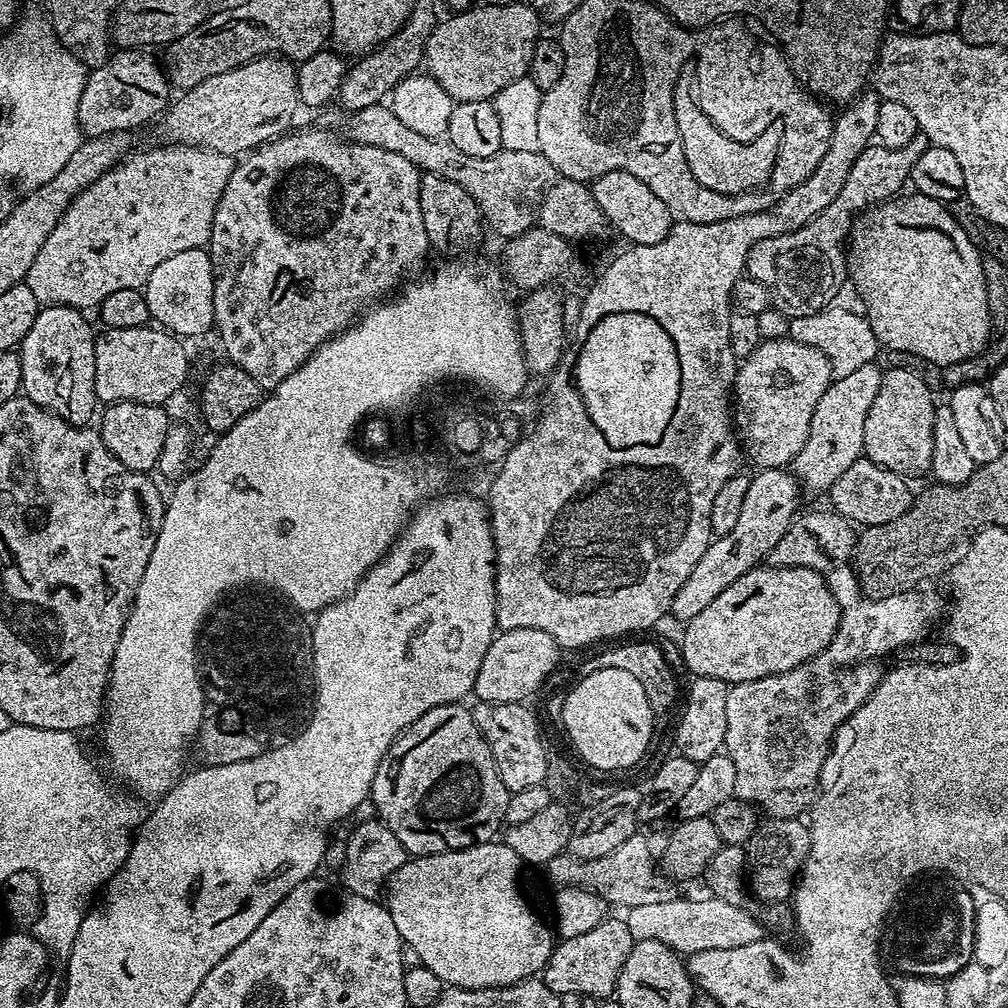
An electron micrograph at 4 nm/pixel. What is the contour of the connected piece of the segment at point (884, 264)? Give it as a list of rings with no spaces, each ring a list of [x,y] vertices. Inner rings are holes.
[[[919,194],[901,195],[899,198],[885,200],[874,208],[867,208],[856,217],[852,228],[848,231],[846,241],[846,276],[851,287],[859,296],[859,303],[864,303],[863,311],[868,317],[870,326],[876,335],[877,345],[889,348],[892,352],[905,352],[908,356],[917,356],[920,360],[931,360],[936,366],[961,362],[968,356],[978,354],[991,338],[991,314],[988,313],[988,299],[986,298],[986,278],[982,274],[982,252],[976,249],[976,244],[964,233],[960,224],[948,224],[947,207],[941,201]]]

